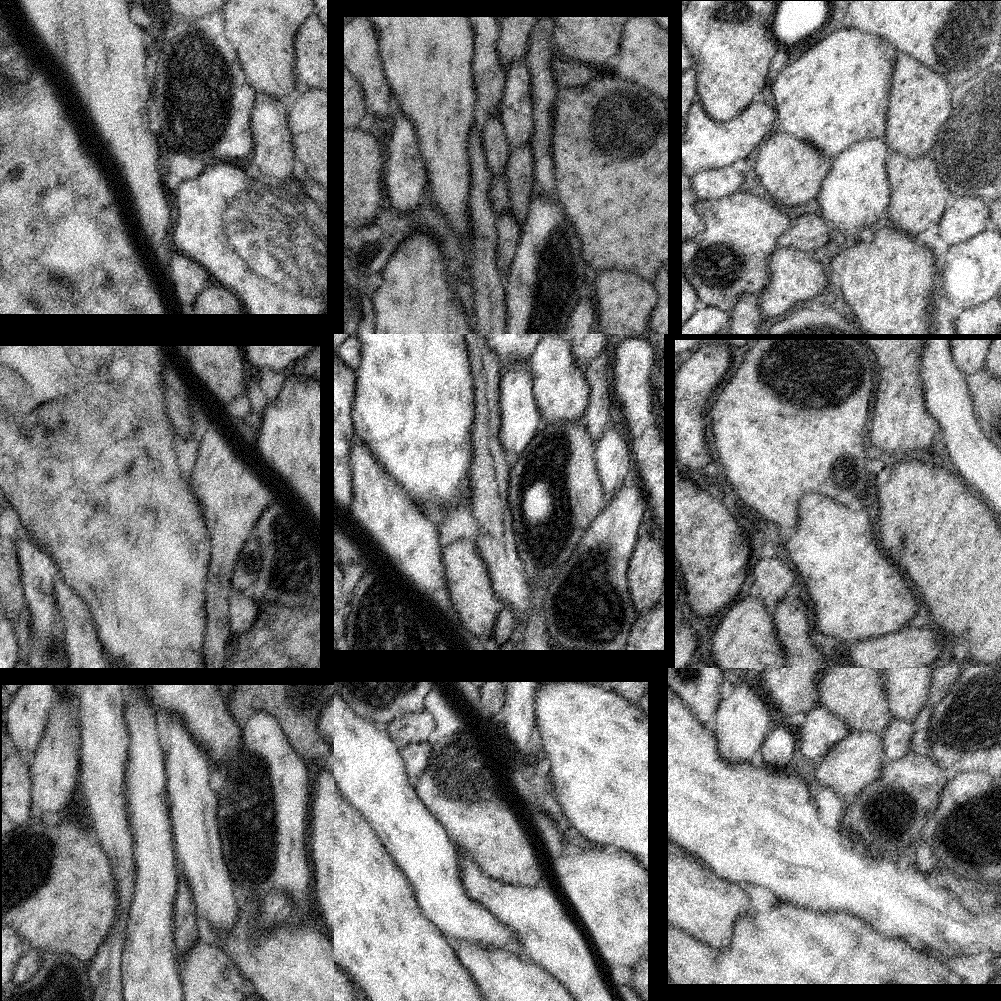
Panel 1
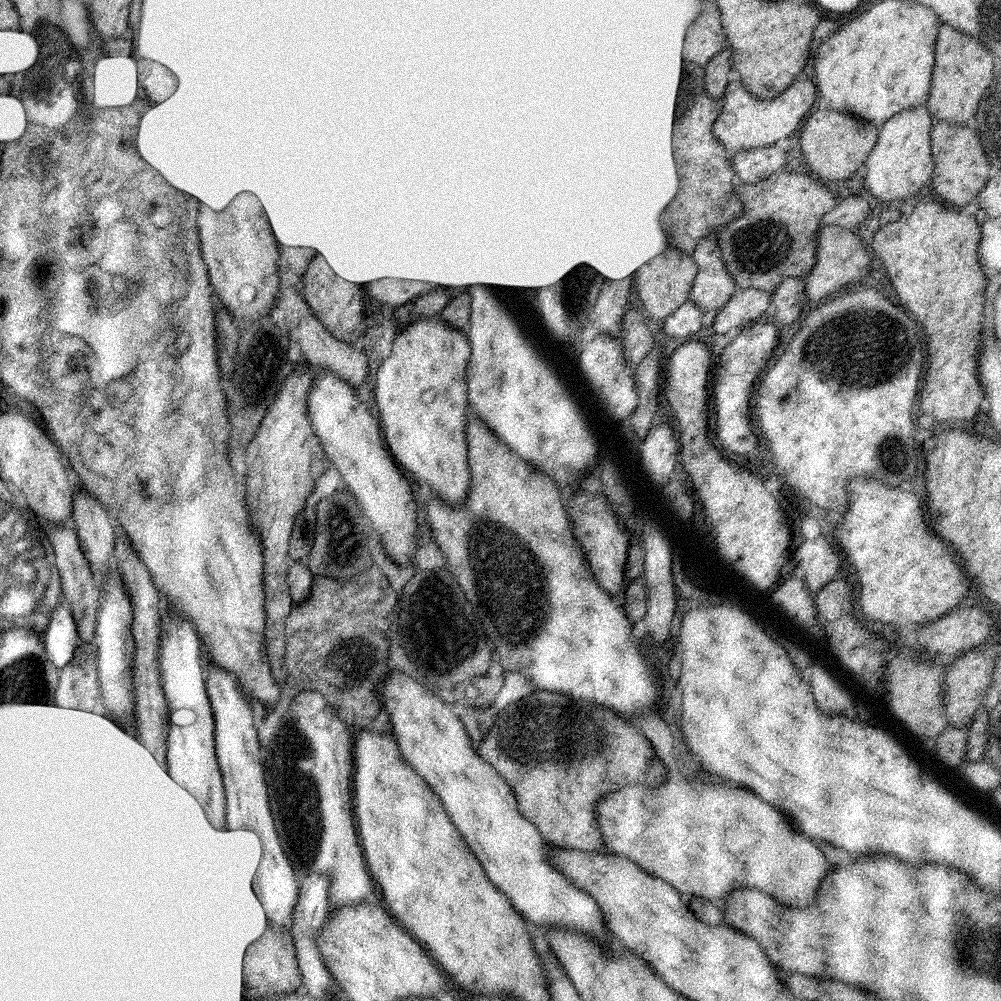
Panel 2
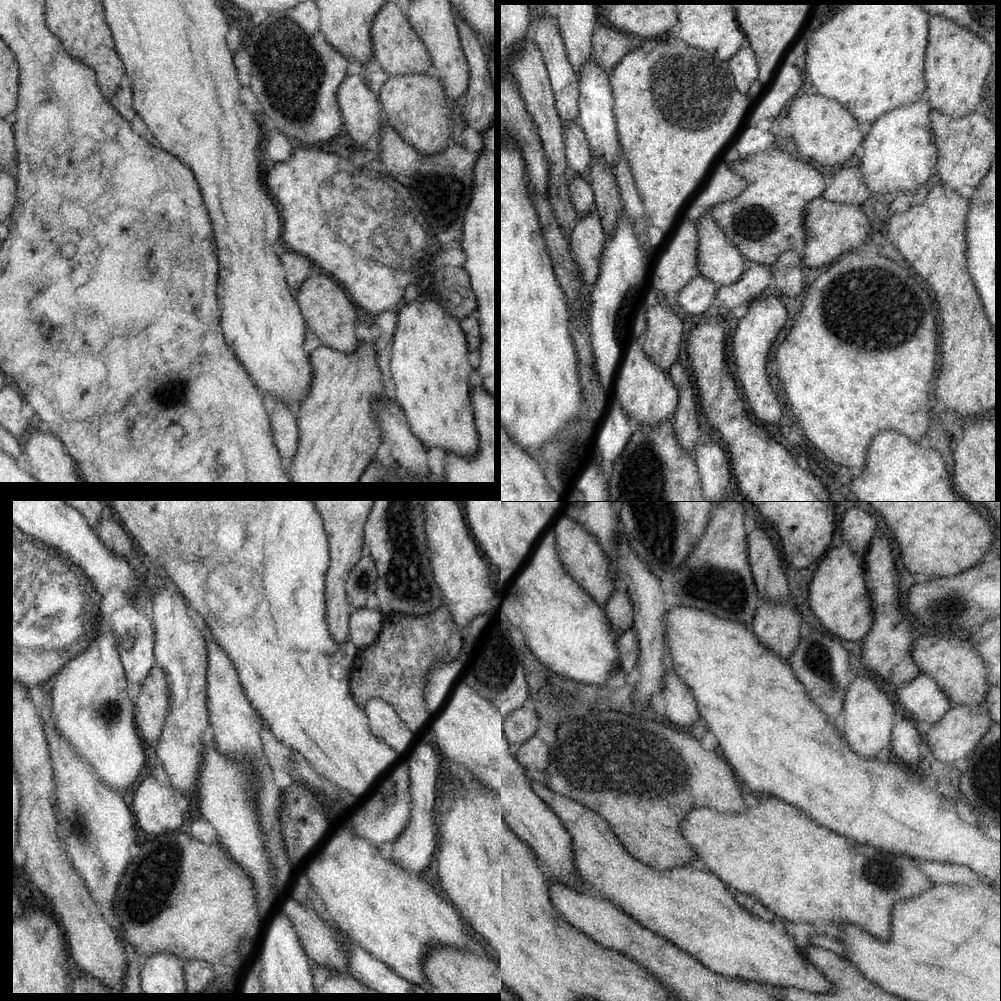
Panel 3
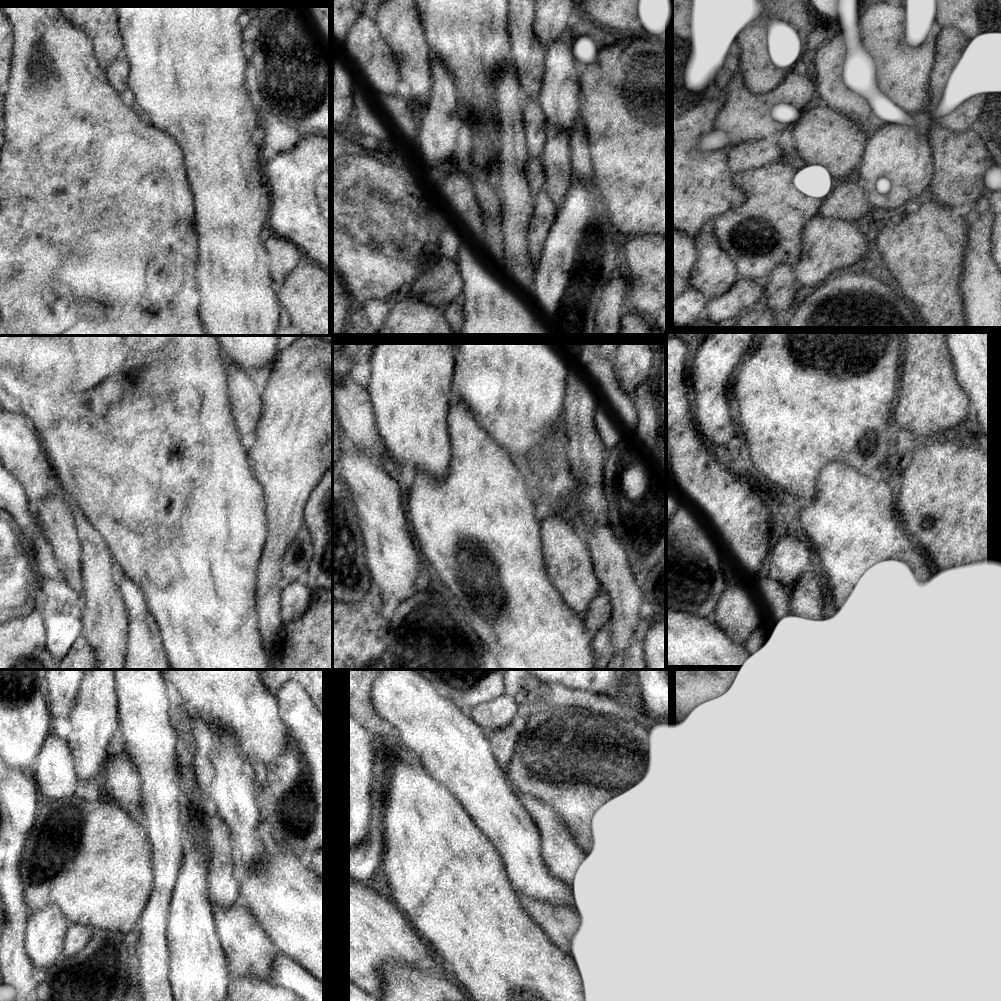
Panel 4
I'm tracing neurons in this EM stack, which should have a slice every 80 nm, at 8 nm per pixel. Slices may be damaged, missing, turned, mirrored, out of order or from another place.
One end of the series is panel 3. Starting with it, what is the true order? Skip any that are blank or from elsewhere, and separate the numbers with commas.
3, 4, 1, 2

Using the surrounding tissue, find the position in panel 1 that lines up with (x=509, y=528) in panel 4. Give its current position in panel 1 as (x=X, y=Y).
(x=406, y=552)

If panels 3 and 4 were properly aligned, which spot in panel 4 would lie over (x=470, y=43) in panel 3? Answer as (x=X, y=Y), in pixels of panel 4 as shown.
(x=440, y=58)

